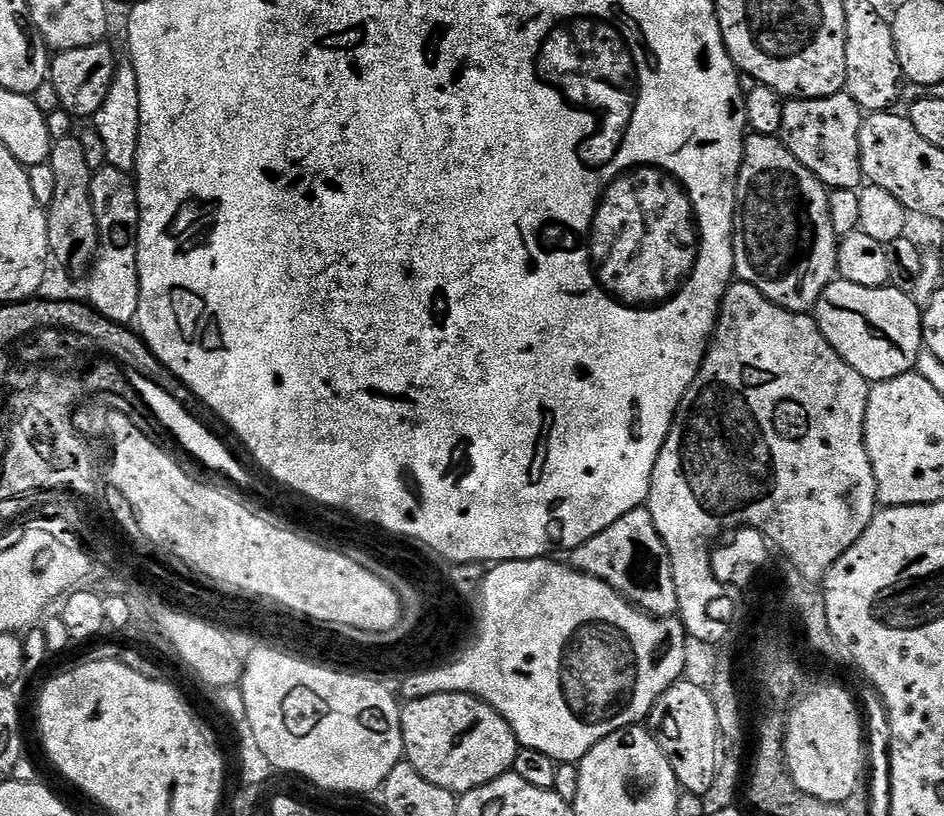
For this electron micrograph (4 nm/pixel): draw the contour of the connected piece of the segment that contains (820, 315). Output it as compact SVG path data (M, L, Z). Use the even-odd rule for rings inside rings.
M836 278L826 286L826 290L822 290L814 309L814 319L824 337L830 342L832 349L849 366L858 370L858 374L862 374L864 380L869 382L889 380L913 371L924 347L922 326L920 325L922 308L912 299L913 297L909 293L891 286L882 288L857 286L854 282Z

